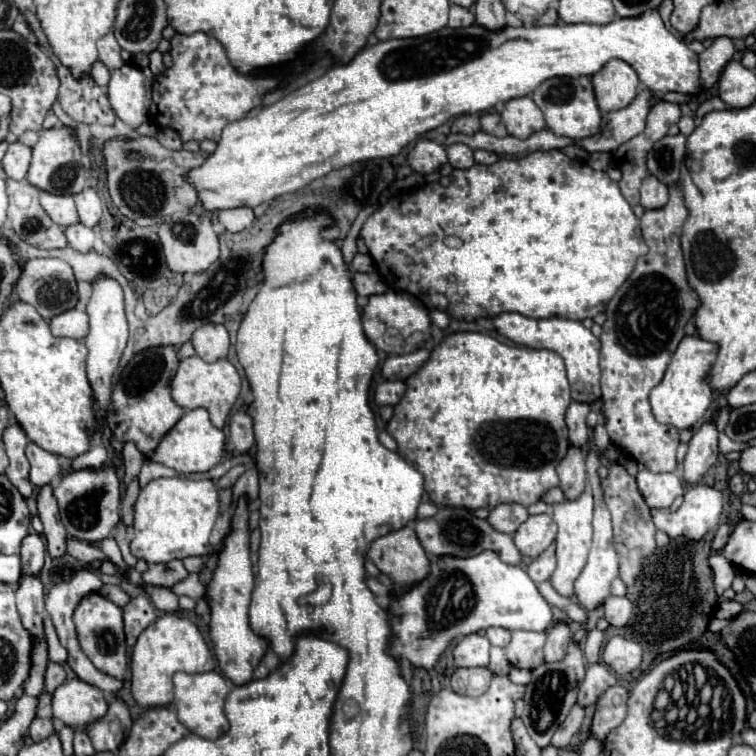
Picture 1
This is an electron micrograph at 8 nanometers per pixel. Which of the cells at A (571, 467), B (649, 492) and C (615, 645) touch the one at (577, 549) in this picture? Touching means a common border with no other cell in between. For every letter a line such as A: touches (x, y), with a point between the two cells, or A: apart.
A: touches (576, 497)
B: apart
C: apart

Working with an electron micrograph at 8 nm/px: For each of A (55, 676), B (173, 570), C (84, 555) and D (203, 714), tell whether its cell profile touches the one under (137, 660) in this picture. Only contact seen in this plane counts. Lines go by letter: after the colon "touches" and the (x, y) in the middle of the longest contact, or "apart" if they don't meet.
A: apart
B: apart
C: apart
D: touches (173, 683)

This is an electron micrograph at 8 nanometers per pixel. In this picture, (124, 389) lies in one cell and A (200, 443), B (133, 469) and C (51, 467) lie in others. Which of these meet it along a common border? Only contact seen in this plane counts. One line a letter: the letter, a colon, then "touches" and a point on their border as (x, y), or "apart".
A: touches (165, 433)
B: touches (137, 447)
C: apart

